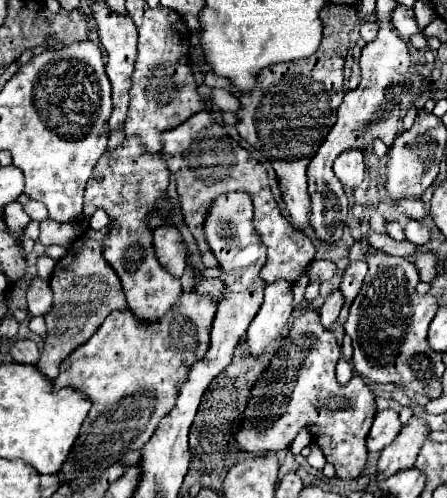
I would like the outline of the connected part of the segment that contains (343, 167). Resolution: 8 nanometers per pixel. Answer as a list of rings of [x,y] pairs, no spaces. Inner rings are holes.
[[[356,148],[344,150],[334,160],[334,174],[346,188],[358,188],[366,176],[366,168],[362,162],[362,152]]]

